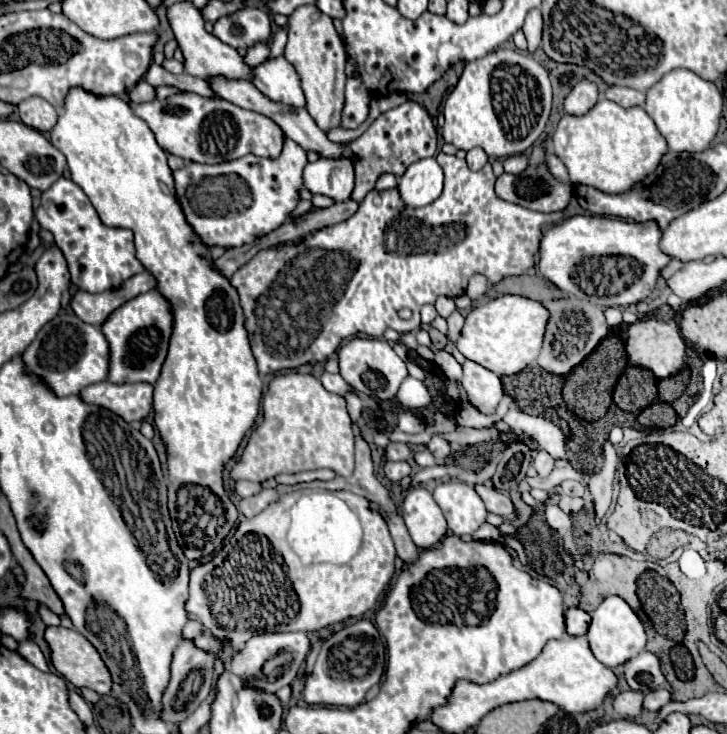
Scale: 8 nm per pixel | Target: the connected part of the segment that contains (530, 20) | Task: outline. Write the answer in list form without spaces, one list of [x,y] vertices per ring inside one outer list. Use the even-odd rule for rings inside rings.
[[[535,8],[527,14],[525,24],[523,24],[523,34],[527,38],[527,52],[535,52],[541,46],[541,30],[543,30],[543,20],[541,20],[541,12]]]

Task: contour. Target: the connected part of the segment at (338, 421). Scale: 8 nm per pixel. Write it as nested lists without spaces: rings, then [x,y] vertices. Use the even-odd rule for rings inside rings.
[[[297,372],[277,374],[269,382],[269,390],[263,396],[263,422],[253,428],[247,446],[241,454],[241,460],[237,460],[229,476],[233,480],[243,478],[253,482],[263,482],[281,472],[297,474],[315,468],[331,468],[339,476],[353,474],[353,432],[351,432],[351,418],[345,408],[345,398],[327,392],[323,384],[311,374],[297,374]]]

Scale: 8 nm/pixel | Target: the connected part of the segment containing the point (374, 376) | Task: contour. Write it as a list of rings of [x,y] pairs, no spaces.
[[[353,338],[337,350],[337,362],[341,368],[343,380],[353,386],[357,392],[363,392],[371,398],[391,400],[395,398],[399,384],[407,378],[405,362],[393,352],[393,348],[383,338]]]

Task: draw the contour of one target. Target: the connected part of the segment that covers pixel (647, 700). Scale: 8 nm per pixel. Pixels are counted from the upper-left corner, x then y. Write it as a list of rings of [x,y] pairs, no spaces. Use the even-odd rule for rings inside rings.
[[[657,688],[657,690],[651,690],[647,694],[643,694],[643,708],[645,710],[661,710],[665,704],[671,702],[671,694],[667,688]]]

